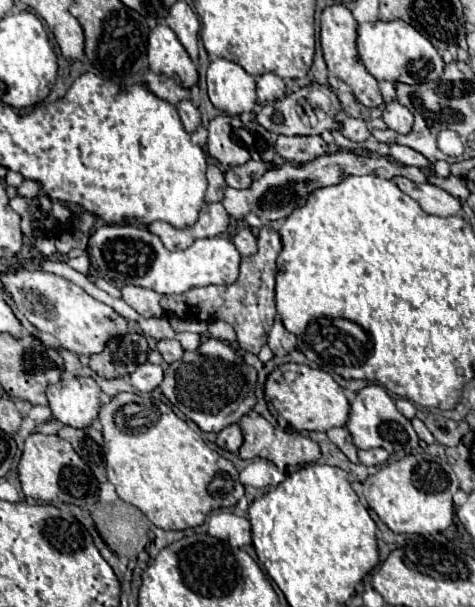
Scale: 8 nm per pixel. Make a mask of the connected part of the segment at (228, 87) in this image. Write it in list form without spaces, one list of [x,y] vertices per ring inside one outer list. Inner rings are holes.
[[[216,58],[208,66],[208,96],[214,108],[230,116],[252,112],[256,104],[256,82],[236,62]]]

